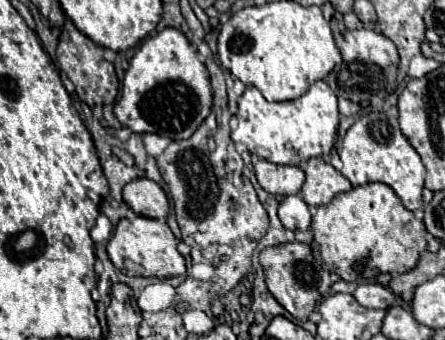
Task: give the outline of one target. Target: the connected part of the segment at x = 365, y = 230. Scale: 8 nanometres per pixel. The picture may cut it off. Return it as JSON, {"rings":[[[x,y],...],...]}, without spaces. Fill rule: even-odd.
{"rings":[[[380,182],[356,186],[336,196],[330,204],[320,206],[316,216],[312,216],[312,234],[312,252],[325,268],[346,282],[366,282],[380,272],[408,272],[416,266],[420,252],[426,250],[424,222],[416,220],[414,214],[402,206],[394,190]]]}

